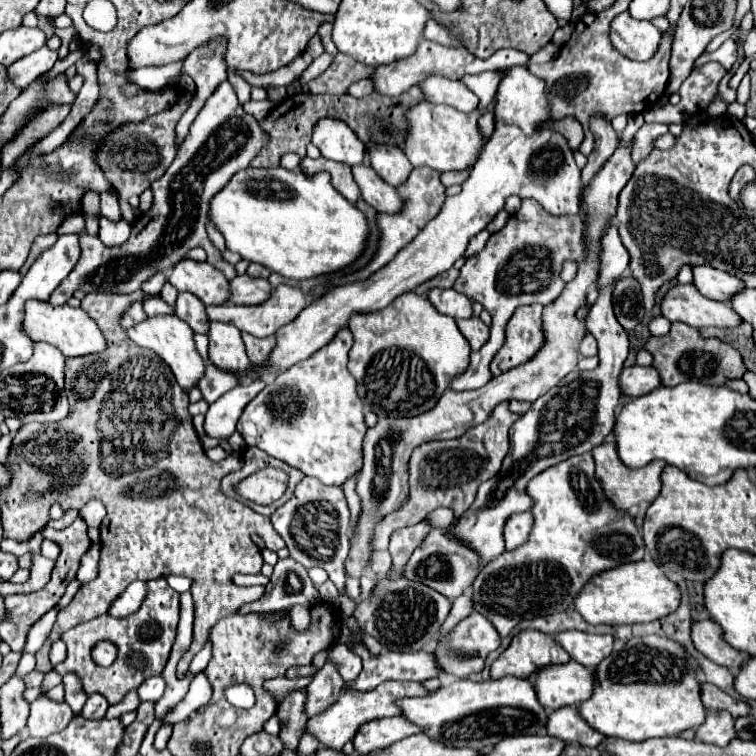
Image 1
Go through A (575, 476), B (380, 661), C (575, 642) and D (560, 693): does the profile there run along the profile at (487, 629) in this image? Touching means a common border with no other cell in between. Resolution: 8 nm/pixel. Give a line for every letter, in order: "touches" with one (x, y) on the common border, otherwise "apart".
A: touches (490, 622)
B: touches (435, 660)
C: apart
D: apart

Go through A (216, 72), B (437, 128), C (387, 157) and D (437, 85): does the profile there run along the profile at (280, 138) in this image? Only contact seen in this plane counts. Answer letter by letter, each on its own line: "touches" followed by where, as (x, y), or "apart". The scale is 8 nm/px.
A: apart
B: touches (405, 119)
C: touches (384, 143)
D: touches (421, 91)

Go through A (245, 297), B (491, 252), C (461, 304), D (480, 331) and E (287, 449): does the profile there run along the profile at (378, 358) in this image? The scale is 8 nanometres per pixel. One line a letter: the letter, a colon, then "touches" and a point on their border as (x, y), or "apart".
A: apart
B: touches (461, 372)
C: touches (438, 310)
D: touches (463, 335)
E: touches (350, 371)

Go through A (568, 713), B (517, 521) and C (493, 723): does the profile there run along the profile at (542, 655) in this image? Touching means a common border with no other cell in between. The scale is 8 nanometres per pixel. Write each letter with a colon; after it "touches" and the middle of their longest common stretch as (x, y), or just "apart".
A: apart
B: apart
C: touches (512, 676)

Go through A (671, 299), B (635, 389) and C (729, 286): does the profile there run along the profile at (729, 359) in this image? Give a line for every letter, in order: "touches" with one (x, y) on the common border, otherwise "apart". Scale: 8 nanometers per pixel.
A: touches (686, 324)
B: touches (658, 373)
C: apart

